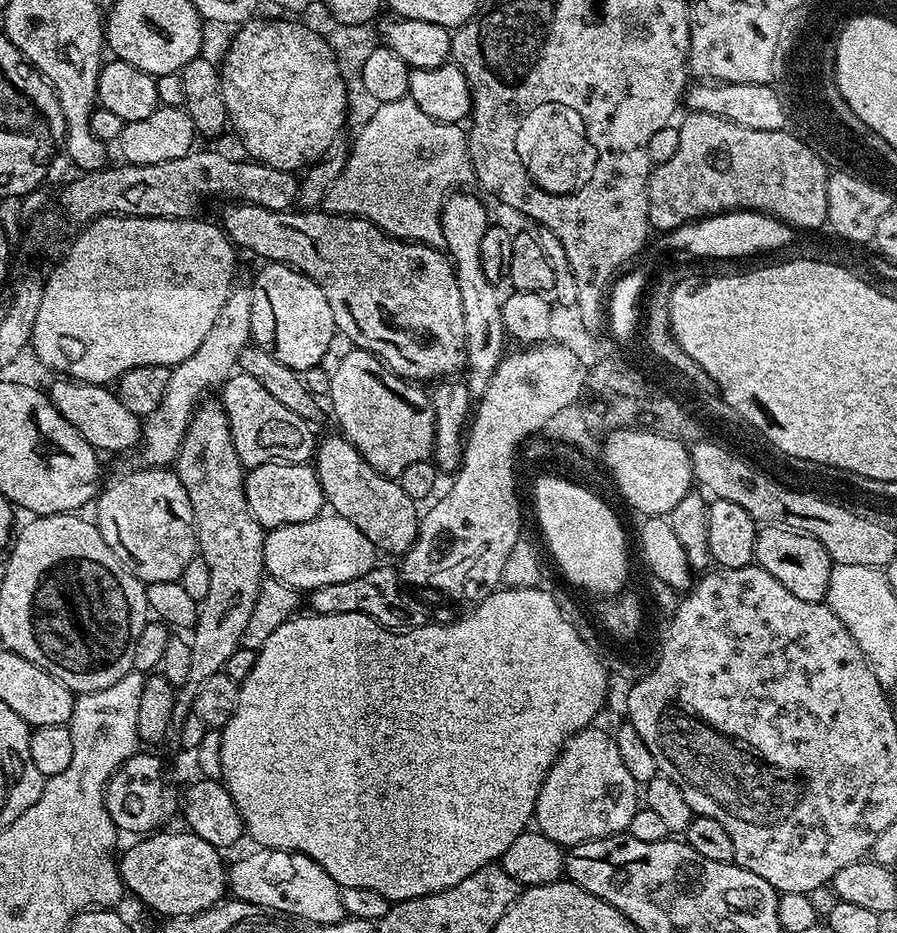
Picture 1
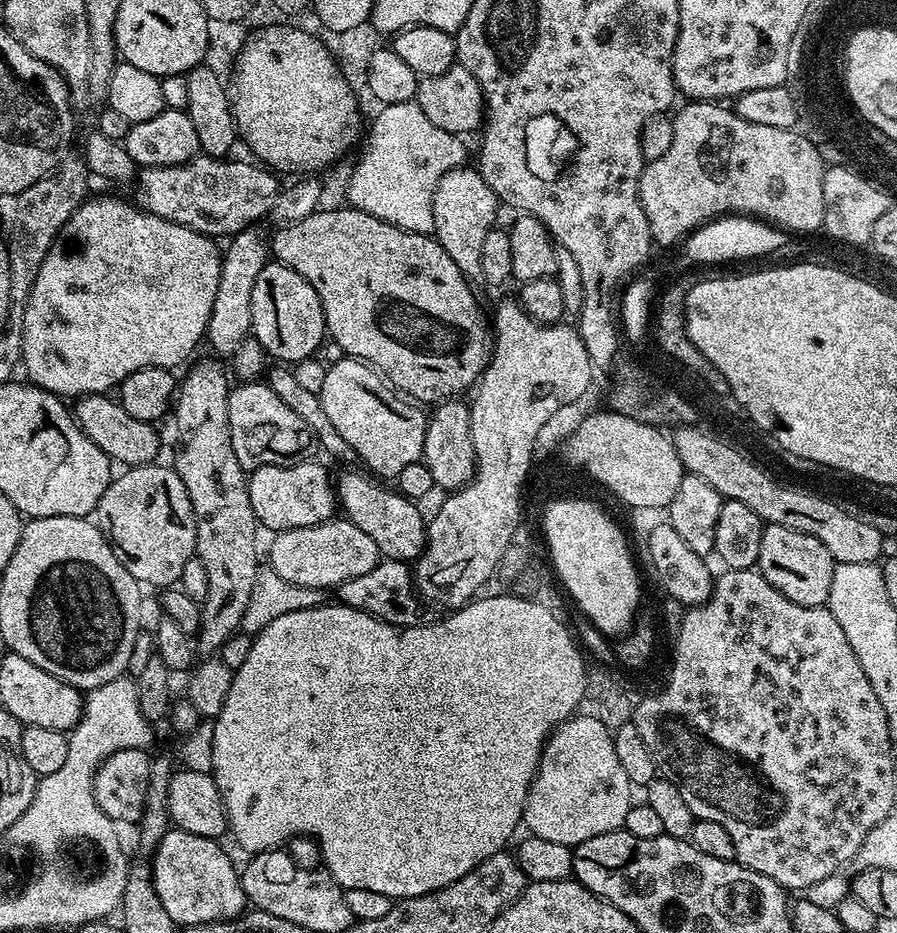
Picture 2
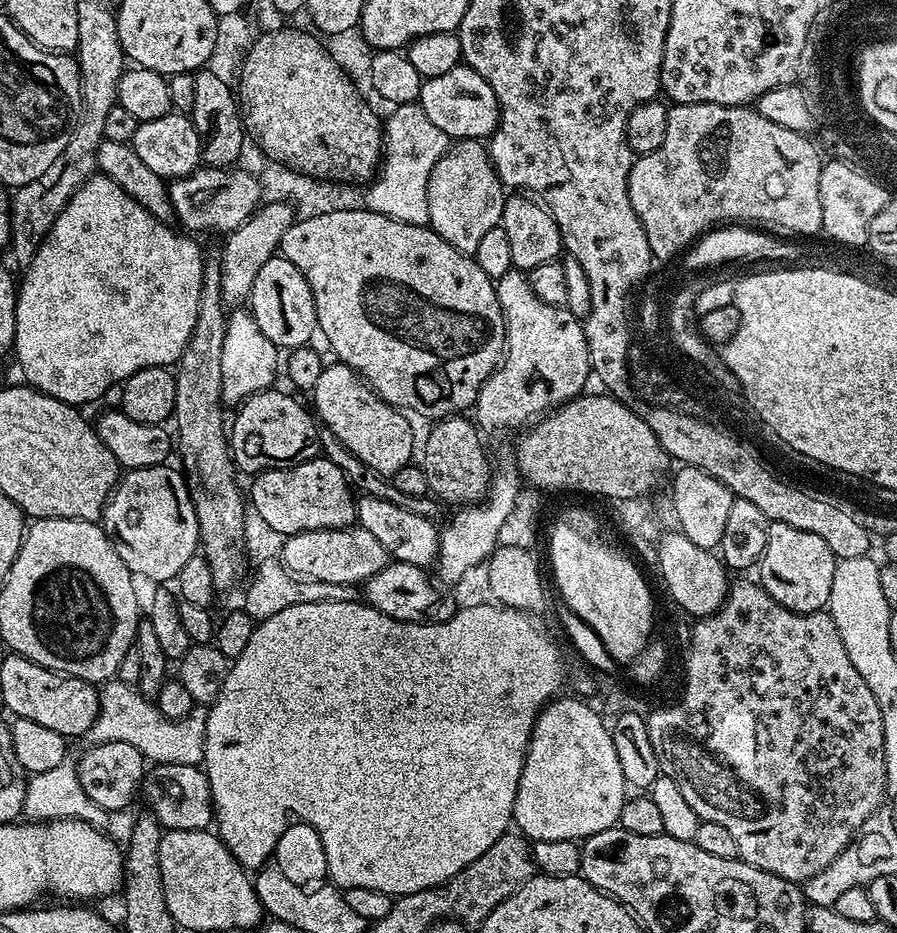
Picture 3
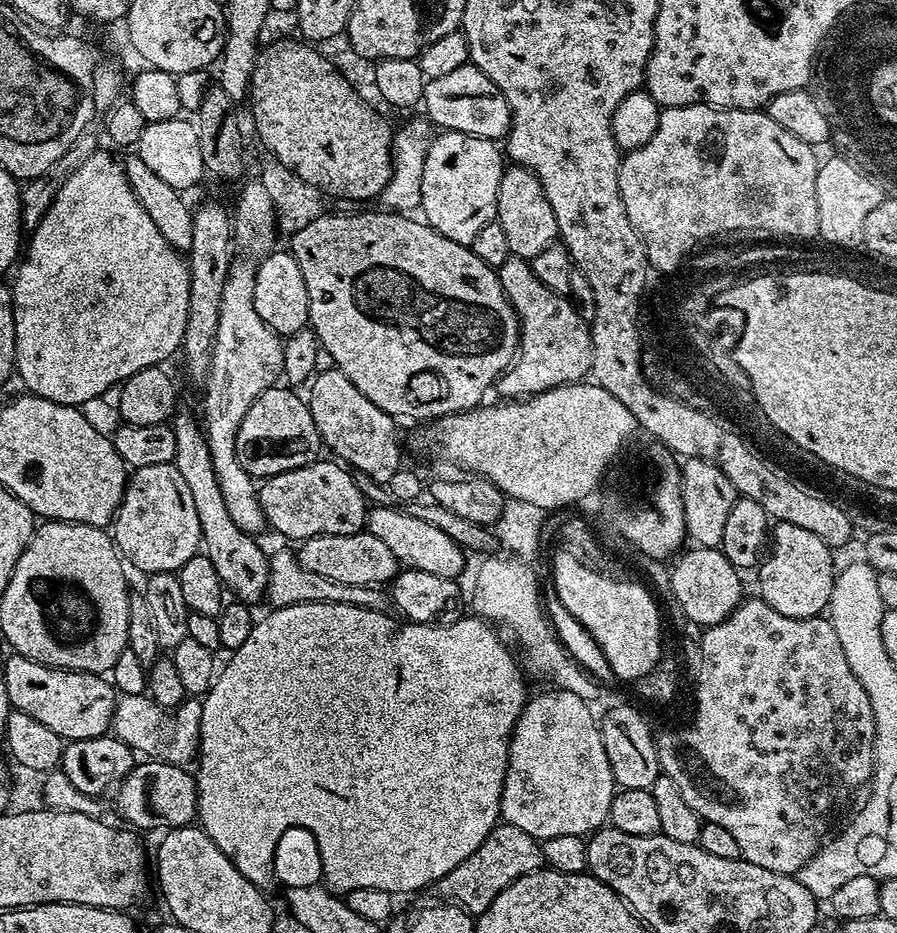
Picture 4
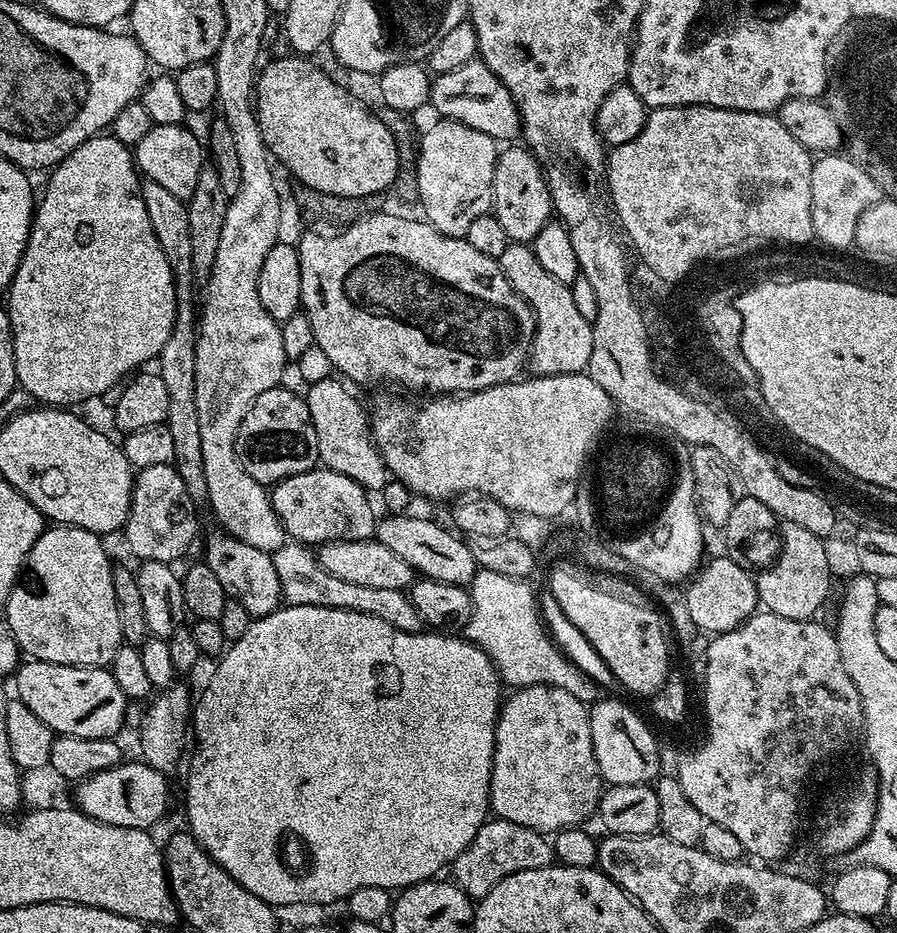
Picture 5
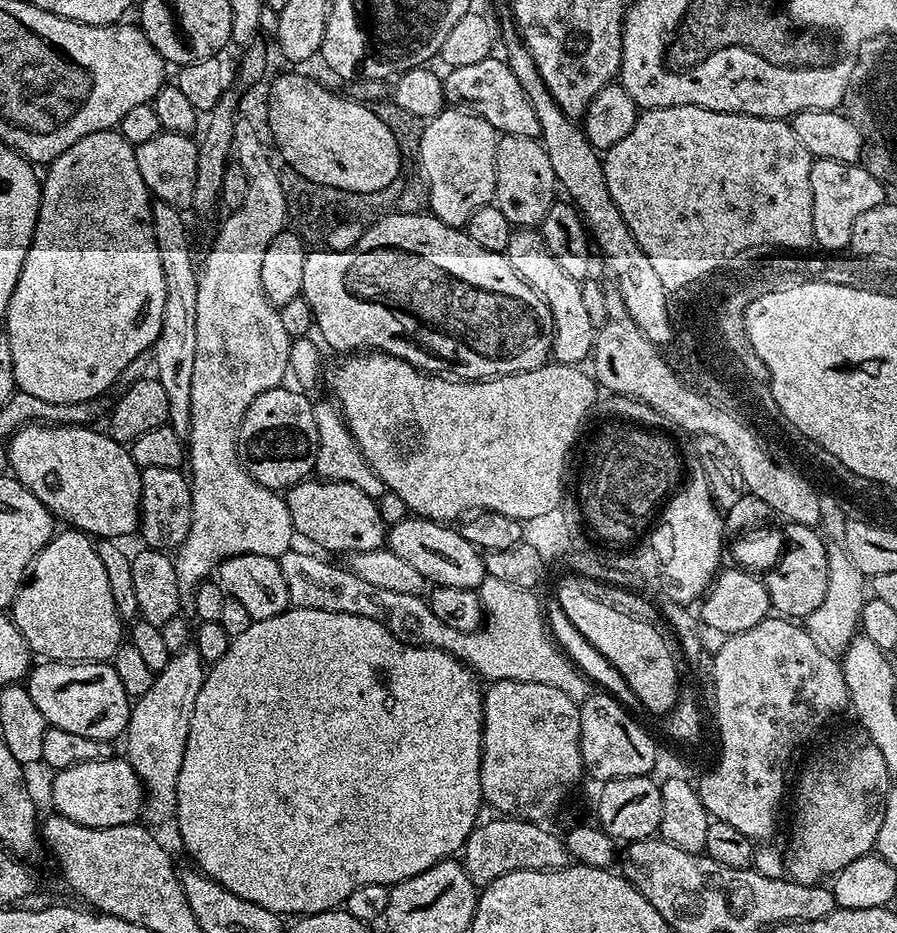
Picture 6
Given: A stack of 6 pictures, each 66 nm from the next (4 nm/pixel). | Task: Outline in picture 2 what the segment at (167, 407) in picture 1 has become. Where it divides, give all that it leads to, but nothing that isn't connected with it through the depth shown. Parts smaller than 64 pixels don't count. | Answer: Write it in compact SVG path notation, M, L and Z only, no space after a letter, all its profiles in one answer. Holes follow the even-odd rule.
M249 226L242 232L236 233L227 241L226 247L222 252L220 261L220 282L218 284L218 294L214 296L214 310L210 314L210 322L206 333L207 343L212 343L212 348L217 357L231 358L240 349L241 344L249 337L252 330L252 311L250 310L250 298L254 290L254 282L258 282L258 274L270 263L270 244L256 233L255 227Z

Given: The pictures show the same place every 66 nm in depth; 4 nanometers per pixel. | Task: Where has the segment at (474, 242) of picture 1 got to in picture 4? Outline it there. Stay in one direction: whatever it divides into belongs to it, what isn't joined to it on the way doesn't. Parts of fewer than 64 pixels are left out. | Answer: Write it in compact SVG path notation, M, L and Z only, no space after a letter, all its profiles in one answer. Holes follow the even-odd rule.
M441 131L439 135L433 139L432 144L428 148L426 154L426 166L422 166L422 190L420 191L419 211L424 212L423 219L438 234L442 234L442 238L450 238L450 242L458 242L471 246L474 238L482 230L482 226L493 223L496 219L496 207L498 206L498 186L502 182L502 174L506 167L506 156L502 151L501 145L495 140L487 140L486 138L478 138L474 134L462 134L461 132Z

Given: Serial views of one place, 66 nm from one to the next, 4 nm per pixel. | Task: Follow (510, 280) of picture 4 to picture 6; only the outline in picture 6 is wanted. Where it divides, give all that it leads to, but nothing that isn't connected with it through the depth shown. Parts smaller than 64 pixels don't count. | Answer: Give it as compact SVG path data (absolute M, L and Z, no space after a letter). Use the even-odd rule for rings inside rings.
M524 226L513 231L506 255L516 273L544 299L546 306L550 306L556 331L552 339L552 356L561 364L583 365L583 360L593 355L598 331L590 322L590 314L582 303L583 283L570 278L570 274L558 266L558 260L550 254L543 236L531 227Z

